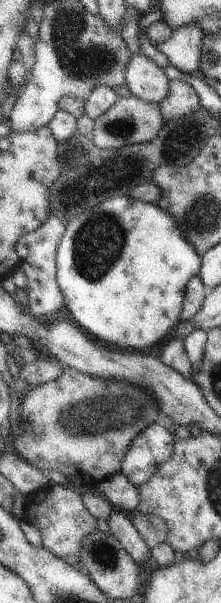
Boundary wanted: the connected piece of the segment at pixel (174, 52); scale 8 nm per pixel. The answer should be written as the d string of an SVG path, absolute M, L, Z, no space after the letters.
M186 24L186 26L176 28L170 38L155 48L164 53L168 58L168 63L178 68L182 74L194 76L200 73L204 37L204 32L200 28L196 28L194 24Z

